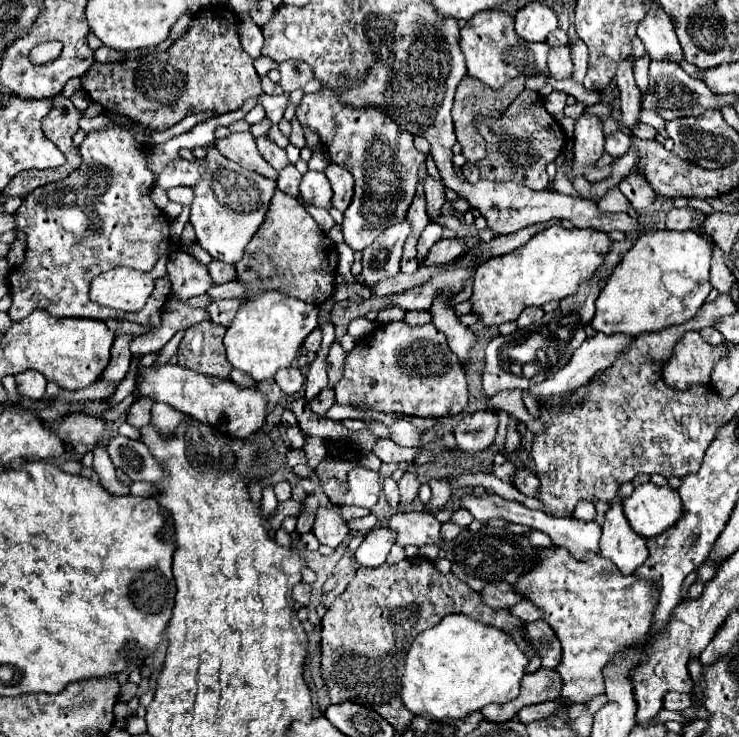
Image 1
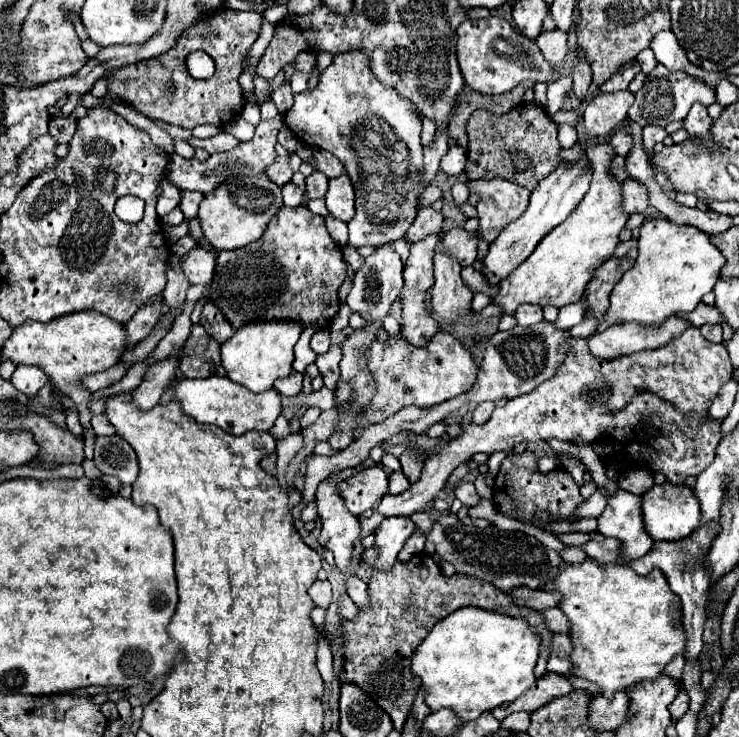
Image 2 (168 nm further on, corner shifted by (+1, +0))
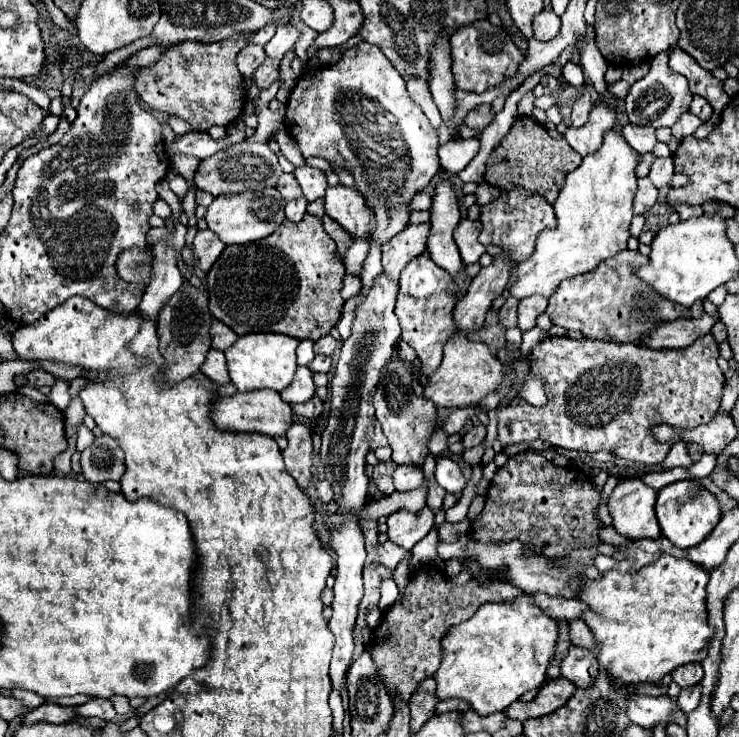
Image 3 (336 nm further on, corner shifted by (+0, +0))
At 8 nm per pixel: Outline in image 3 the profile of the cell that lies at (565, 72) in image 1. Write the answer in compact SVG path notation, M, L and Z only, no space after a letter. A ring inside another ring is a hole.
M543 10L543 12L537 14L535 20L533 20L535 38L541 40L541 42L553 40L553 38L559 34L559 28L561 28L561 20L559 20L553 12L549 12L549 10Z

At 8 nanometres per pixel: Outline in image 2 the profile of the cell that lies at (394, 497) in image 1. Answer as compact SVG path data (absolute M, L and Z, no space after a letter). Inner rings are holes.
M392 472L390 474L390 494L402 494L404 490L408 490L410 482L406 480L406 476L402 472Z

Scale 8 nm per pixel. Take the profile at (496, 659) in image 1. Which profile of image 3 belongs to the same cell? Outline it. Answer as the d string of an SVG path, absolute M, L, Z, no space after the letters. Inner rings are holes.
M523 594L509 602L493 602L483 604L469 620L453 626L443 636L443 660L433 676L437 682L437 698L449 700L459 698L465 700L479 716L487 716L493 712L503 712L511 702L519 700L527 690L539 688L547 680L547 666L553 658L553 648L557 642L557 622L533 604L531 594Z

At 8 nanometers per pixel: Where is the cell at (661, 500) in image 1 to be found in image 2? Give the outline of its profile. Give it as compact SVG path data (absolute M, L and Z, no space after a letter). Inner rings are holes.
M664 482L660 486L652 486L642 496L642 512L644 512L644 524L646 532L654 540L682 540L690 536L700 526L700 500L696 498L694 490L686 484L670 484Z

